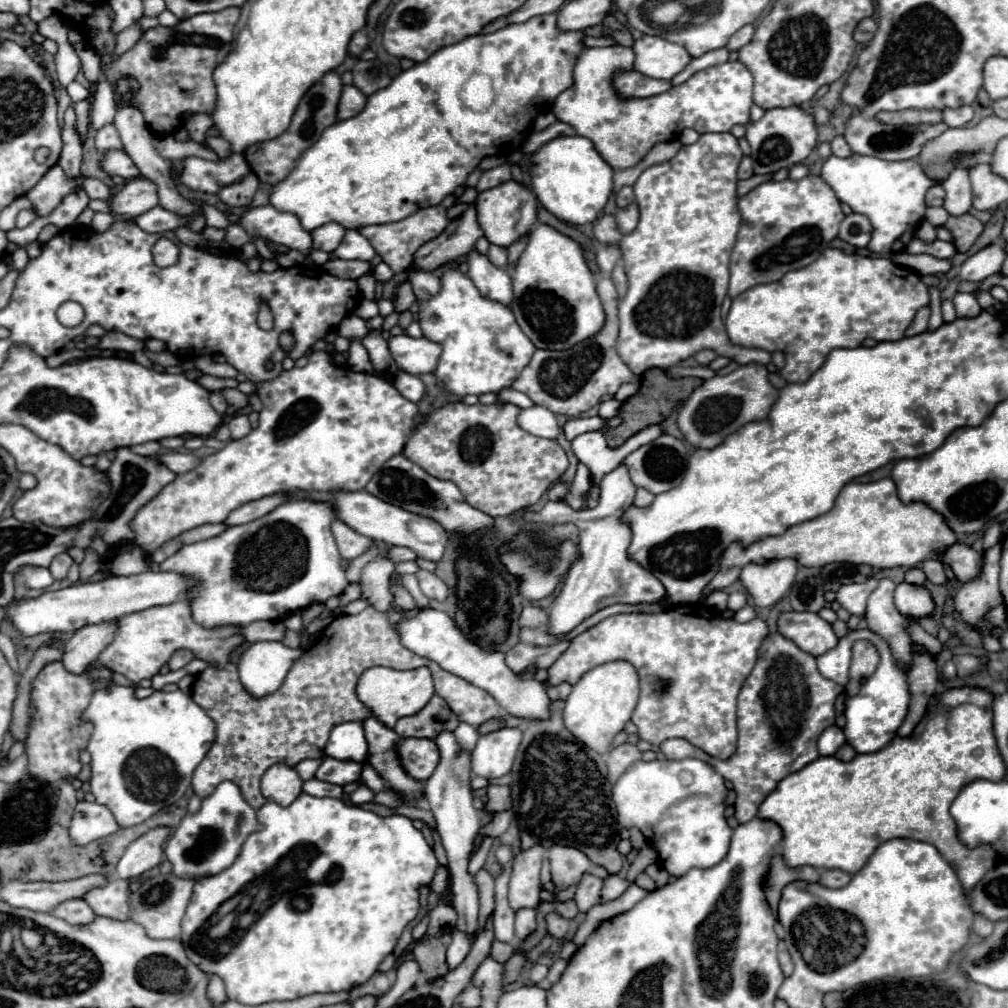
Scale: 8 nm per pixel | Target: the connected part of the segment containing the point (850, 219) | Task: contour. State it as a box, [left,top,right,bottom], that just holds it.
[840,213,872,247]

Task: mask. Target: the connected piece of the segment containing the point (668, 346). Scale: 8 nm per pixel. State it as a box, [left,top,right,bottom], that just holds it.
[616,133,770,375]

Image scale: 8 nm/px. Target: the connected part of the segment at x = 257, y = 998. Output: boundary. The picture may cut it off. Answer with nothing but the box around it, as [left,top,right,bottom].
[182,793,438,1005]

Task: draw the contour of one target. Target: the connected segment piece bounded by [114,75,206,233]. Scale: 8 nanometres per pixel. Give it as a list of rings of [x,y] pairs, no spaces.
[[[124,75],[124,77],[120,77],[120,79],[116,81],[116,91],[122,95],[122,101],[120,101],[120,103],[118,103],[118,107],[116,107],[114,125],[116,125],[116,129],[118,129],[118,133],[120,133],[120,137],[122,137],[122,147],[124,147],[124,151],[132,157],[134,165],[140,169],[140,175],[142,175],[142,177],[146,177],[146,179],[150,179],[150,181],[158,187],[160,207],[164,207],[164,209],[168,209],[168,211],[172,211],[172,213],[176,213],[176,215],[180,215],[180,217],[190,219],[186,227],[188,227],[188,229],[192,229],[192,231],[196,231],[196,233],[200,233],[200,231],[206,227],[204,209],[202,209],[200,205],[192,203],[190,199],[182,197],[182,195],[176,191],[174,177],[172,177],[172,171],[170,171],[170,169],[172,169],[172,163],[170,163],[168,159],[162,159],[162,157],[158,155],[158,151],[156,151],[156,149],[154,149],[154,145],[152,145],[152,131],[150,131],[148,123],[144,121],[142,111],[140,111],[136,105],[130,105],[132,95],[134,95],[134,91],[136,91],[136,89],[138,89],[138,81],[136,81],[136,79],[132,79],[132,77],[128,77],[128,75]]]

